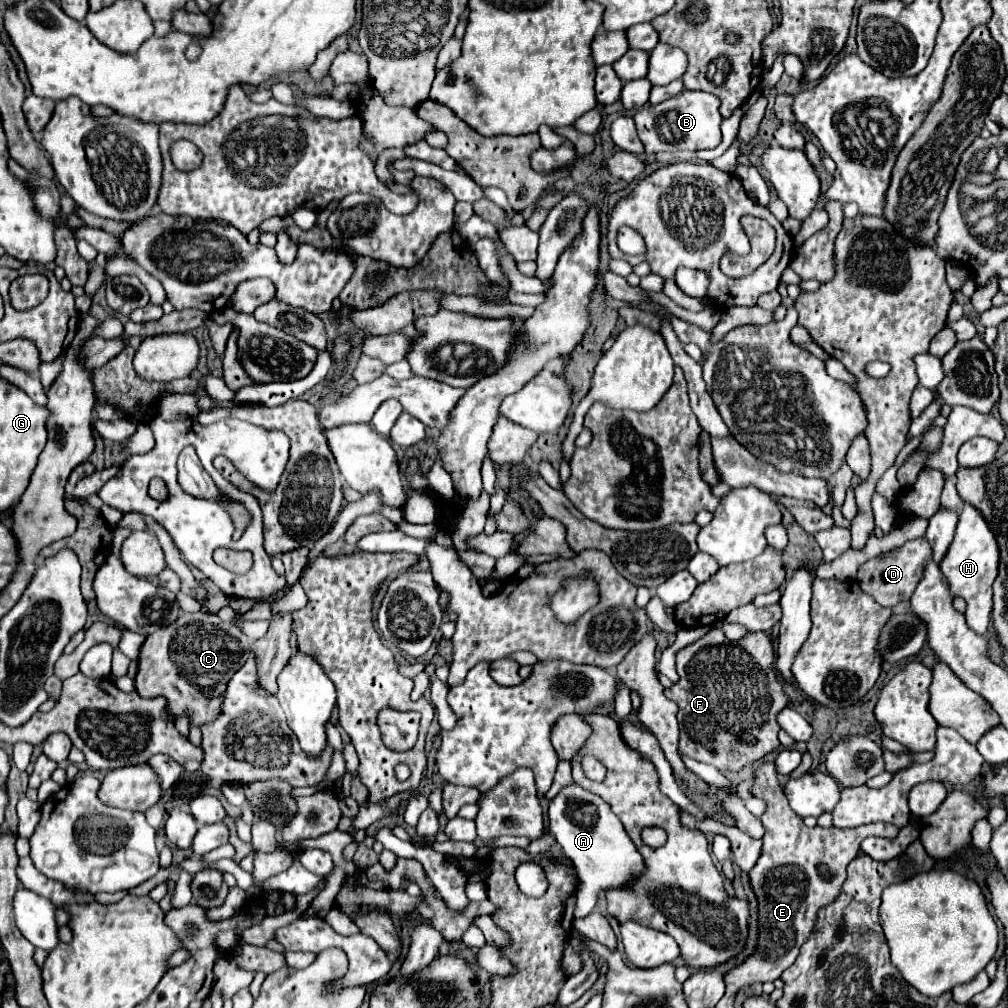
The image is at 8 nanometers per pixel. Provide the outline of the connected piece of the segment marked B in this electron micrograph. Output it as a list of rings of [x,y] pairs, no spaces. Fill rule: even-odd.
[[[682,90],[678,96],[660,102],[658,106],[642,106],[634,114],[638,138],[644,144],[646,154],[656,152],[682,152],[682,150],[712,150],[722,142],[720,124],[722,116],[718,112],[720,100],[708,92]]]

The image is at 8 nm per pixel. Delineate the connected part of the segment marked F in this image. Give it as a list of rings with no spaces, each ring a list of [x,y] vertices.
[[[714,628],[700,640],[678,650],[676,670],[680,680],[664,690],[664,694],[678,704],[678,752],[712,764],[730,776],[774,752],[780,746],[780,724],[776,716],[790,702],[778,682],[774,662],[774,644],[766,632],[750,632],[742,640],[732,642],[720,628]]]

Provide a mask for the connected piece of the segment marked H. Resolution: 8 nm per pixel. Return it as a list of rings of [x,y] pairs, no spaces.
[[[974,506],[962,508],[958,516],[958,526],[948,554],[944,556],[940,570],[950,582],[950,592],[962,596],[966,602],[965,617],[968,626],[978,634],[986,634],[992,610],[992,582],[996,580],[996,570],[1000,564],[1000,546],[996,546],[996,534],[988,526],[986,518]]]

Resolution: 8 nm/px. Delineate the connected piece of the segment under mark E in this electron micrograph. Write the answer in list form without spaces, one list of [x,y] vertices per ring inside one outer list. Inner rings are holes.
[[[764,762],[756,768],[750,794],[766,802],[766,812],[762,814],[762,854],[756,866],[748,872],[750,886],[758,900],[760,928],[754,954],[728,972],[760,972],[760,982],[764,982],[764,976],[768,976],[768,980],[776,980],[788,966],[794,964],[800,946],[808,940],[808,934],[812,934],[816,926],[816,912],[832,904],[840,894],[846,878],[846,866],[858,856],[862,840],[868,836],[895,838],[899,829],[886,822],[864,824],[848,830],[840,830],[836,826],[808,828],[804,820],[788,806],[772,762]],[[818,864],[826,864],[834,878],[820,878],[816,868]]]

